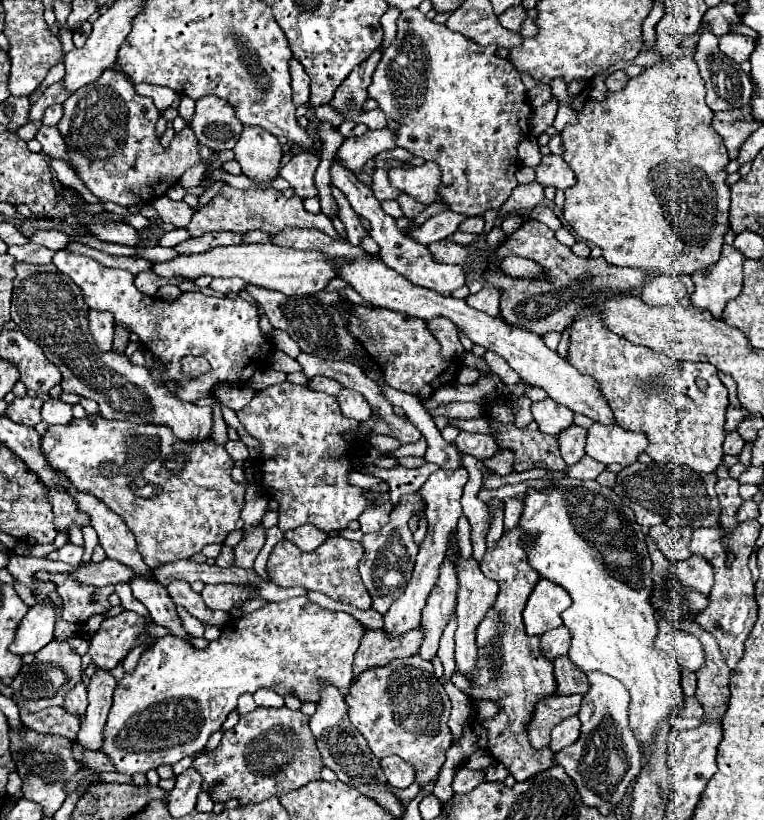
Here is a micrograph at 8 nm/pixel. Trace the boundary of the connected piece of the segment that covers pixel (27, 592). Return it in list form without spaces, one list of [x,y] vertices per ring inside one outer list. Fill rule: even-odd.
[[[16,581],[14,589],[28,607],[42,603],[42,600],[37,600],[33,597],[31,589],[29,589],[29,587],[27,587],[26,585],[23,585],[22,583]]]

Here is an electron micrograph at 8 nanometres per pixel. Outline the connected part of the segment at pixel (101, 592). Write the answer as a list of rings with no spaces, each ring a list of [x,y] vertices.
[[[39,571],[37,579],[53,581],[57,585],[57,593],[63,599],[63,619],[69,623],[83,623],[91,615],[105,613],[111,607],[107,597],[113,593],[113,587],[89,587],[73,577],[45,571]]]

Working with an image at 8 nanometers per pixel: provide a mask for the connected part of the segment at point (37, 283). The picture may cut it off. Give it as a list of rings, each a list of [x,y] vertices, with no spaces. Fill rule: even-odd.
[[[17,263],[15,265],[15,291],[13,291],[13,307],[11,307],[11,317],[17,323],[17,327],[39,347],[43,349],[45,357],[57,365],[63,373],[61,389],[67,393],[77,393],[87,399],[93,399],[99,403],[99,413],[107,419],[121,419],[121,421],[131,421],[131,423],[151,423],[151,425],[165,425],[171,427],[175,437],[187,443],[199,443],[209,437],[211,425],[213,425],[213,413],[209,407],[199,407],[193,403],[179,401],[173,393],[151,381],[151,375],[145,367],[137,367],[129,363],[127,355],[109,351],[101,353],[99,347],[95,345],[89,325],[87,325],[87,313],[89,309],[83,301],[81,289],[63,273],[55,269],[53,263],[49,265],[29,265],[29,263]]]

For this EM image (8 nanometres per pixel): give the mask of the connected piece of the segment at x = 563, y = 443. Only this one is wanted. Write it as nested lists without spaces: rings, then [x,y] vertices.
[[[573,425],[571,429],[563,429],[563,433],[557,437],[559,441],[559,451],[561,451],[561,457],[565,459],[567,465],[573,465],[577,463],[585,451],[585,429],[579,427],[579,425]]]

